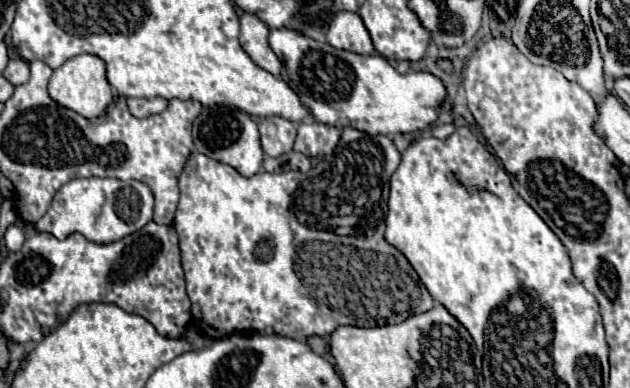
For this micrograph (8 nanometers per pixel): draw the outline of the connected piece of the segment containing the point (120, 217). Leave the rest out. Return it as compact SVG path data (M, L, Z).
M77 178L61 186L39 222L33 224L37 232L53 234L63 240L71 232L81 232L87 240L97 244L117 242L137 230L141 230L153 218L155 198L151 190L137 180L123 182L117 178Z

